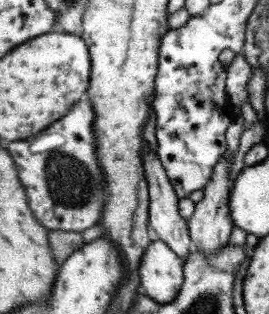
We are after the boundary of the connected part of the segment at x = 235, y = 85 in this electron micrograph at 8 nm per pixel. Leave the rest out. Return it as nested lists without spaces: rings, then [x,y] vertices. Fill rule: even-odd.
[[[245,53],[237,54],[228,66],[227,87],[230,91],[233,106],[242,107],[250,99],[248,83],[252,76],[253,67],[245,58]]]

